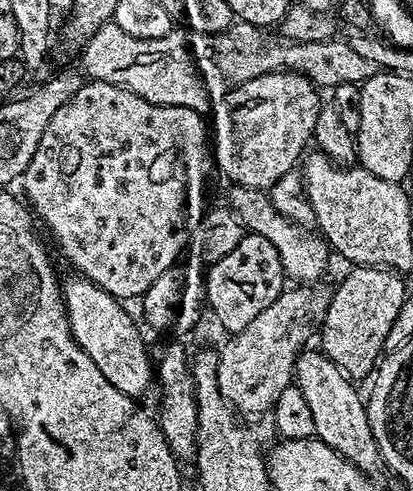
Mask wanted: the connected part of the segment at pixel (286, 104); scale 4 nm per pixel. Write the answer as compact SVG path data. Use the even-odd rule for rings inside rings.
M280 71L257 75L216 101L213 106L215 118L209 121L209 137L213 142L214 164L228 177L228 182L243 185L247 189L267 191L283 175L294 170L313 141L314 123L321 106L319 93L317 86L303 73Z

